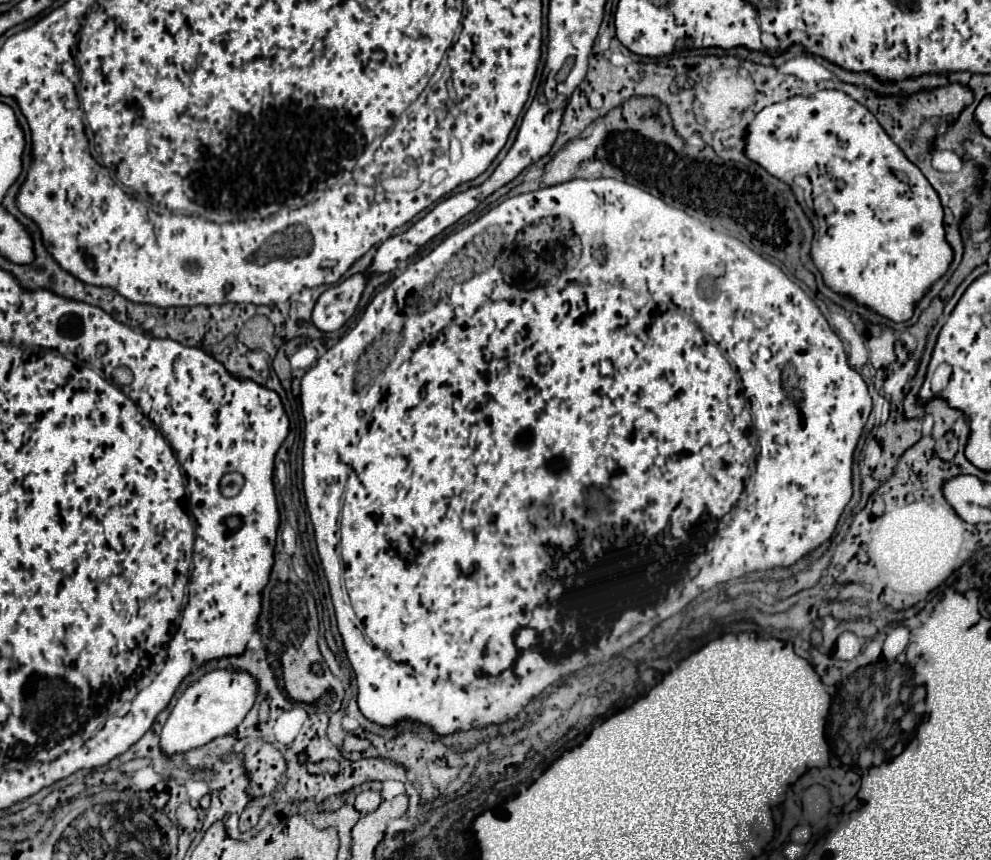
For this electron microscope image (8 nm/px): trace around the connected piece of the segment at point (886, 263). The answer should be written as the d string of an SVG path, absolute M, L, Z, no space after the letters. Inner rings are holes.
M818 90L810 96L794 96L794 98L788 98L784 102L778 102L778 104L770 104L766 106L764 110L760 110L756 114L756 118L748 124L746 128L746 134L744 134L744 154L760 164L768 174L772 174L774 178L782 180L784 184L788 184L798 200L798 204L804 208L806 216L810 218L812 226L814 226L814 238L818 238L818 244L812 244L812 250L810 250L810 256L812 256L812 262L816 264L816 268L820 270L826 286L830 290L834 290L836 294L844 296L844 298L850 298L854 300L856 304L860 306L866 306L870 310L874 310L876 314L888 318L888 320L894 320L894 322L906 322L912 318L914 314L914 306L918 304L918 300L930 290L930 286L942 278L946 274L946 270L950 268L950 262L954 258L954 250L950 248L950 244L946 244L946 232L944 232L944 224L942 224L942 204L938 200L938 194L936 190L930 186L930 182L926 180L926 176L922 176L920 168L916 164L912 164L904 152L890 140L890 136L884 132L884 128L878 124L878 120L874 118L874 114L862 106L860 102L856 102L854 98L850 98L848 94L840 92L840 90ZM800 178L808 178L810 184L812 184L812 204L808 206L806 204L806 198L804 198L804 190L802 186L798 184ZM836 182L844 182L842 188L836 186Z

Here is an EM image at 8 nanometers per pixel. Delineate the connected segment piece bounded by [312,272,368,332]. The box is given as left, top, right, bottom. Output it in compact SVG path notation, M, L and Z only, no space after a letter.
M358 272L342 280L338 286L330 286L326 292L322 292L316 300L312 314L314 326L322 332L340 330L346 324L346 320L354 314L364 292L366 280L366 274Z

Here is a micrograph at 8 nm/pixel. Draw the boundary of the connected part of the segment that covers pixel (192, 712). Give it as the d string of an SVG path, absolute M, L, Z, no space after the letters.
M234 670L208 672L198 682L194 682L172 708L160 734L162 756L184 754L188 750L208 744L214 738L234 732L236 726L254 706L254 698L256 698L256 680L248 672Z

